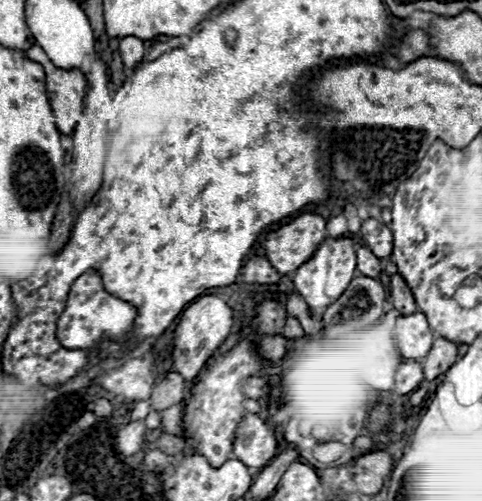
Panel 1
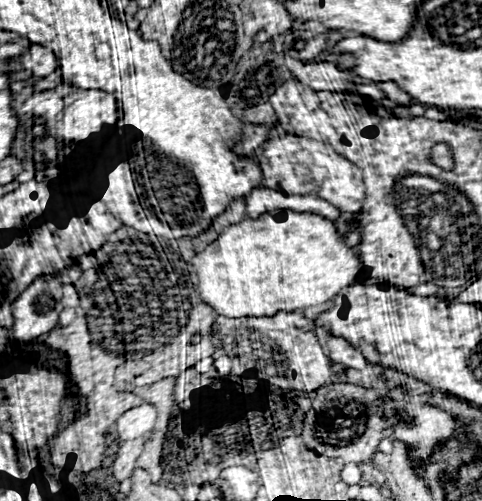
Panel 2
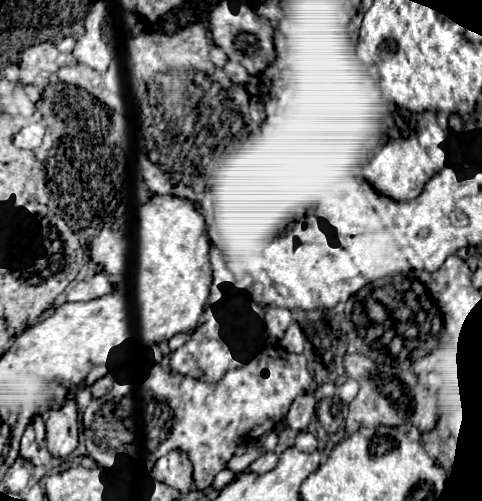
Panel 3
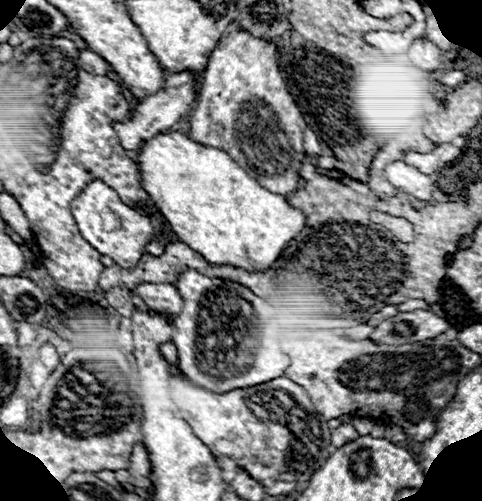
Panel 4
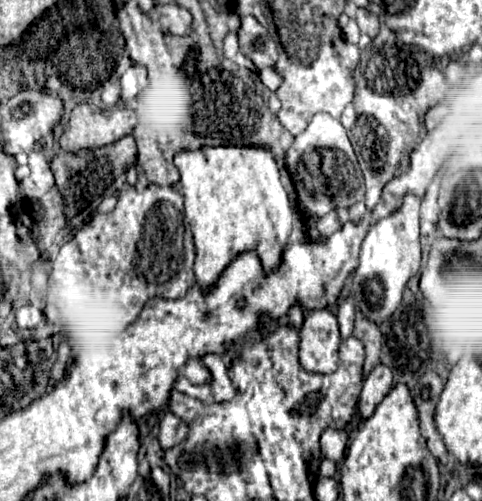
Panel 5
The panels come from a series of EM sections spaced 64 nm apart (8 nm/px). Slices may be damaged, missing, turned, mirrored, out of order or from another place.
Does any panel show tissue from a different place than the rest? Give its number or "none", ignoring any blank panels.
1

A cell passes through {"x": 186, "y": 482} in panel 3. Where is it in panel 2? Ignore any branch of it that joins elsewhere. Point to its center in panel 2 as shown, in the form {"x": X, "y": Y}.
{"x": 442, "y": 154}

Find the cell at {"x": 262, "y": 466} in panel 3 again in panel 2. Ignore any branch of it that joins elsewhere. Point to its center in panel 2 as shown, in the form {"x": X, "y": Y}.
{"x": 392, "y": 90}

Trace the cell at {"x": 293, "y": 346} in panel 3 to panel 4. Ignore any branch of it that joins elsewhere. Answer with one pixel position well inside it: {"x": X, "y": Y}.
{"x": 119, "y": 299}

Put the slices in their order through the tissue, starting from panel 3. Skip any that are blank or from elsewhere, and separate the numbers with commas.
3, 2, 4, 5

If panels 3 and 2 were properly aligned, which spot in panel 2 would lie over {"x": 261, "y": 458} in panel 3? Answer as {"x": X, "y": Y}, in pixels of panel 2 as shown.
{"x": 393, "y": 90}

